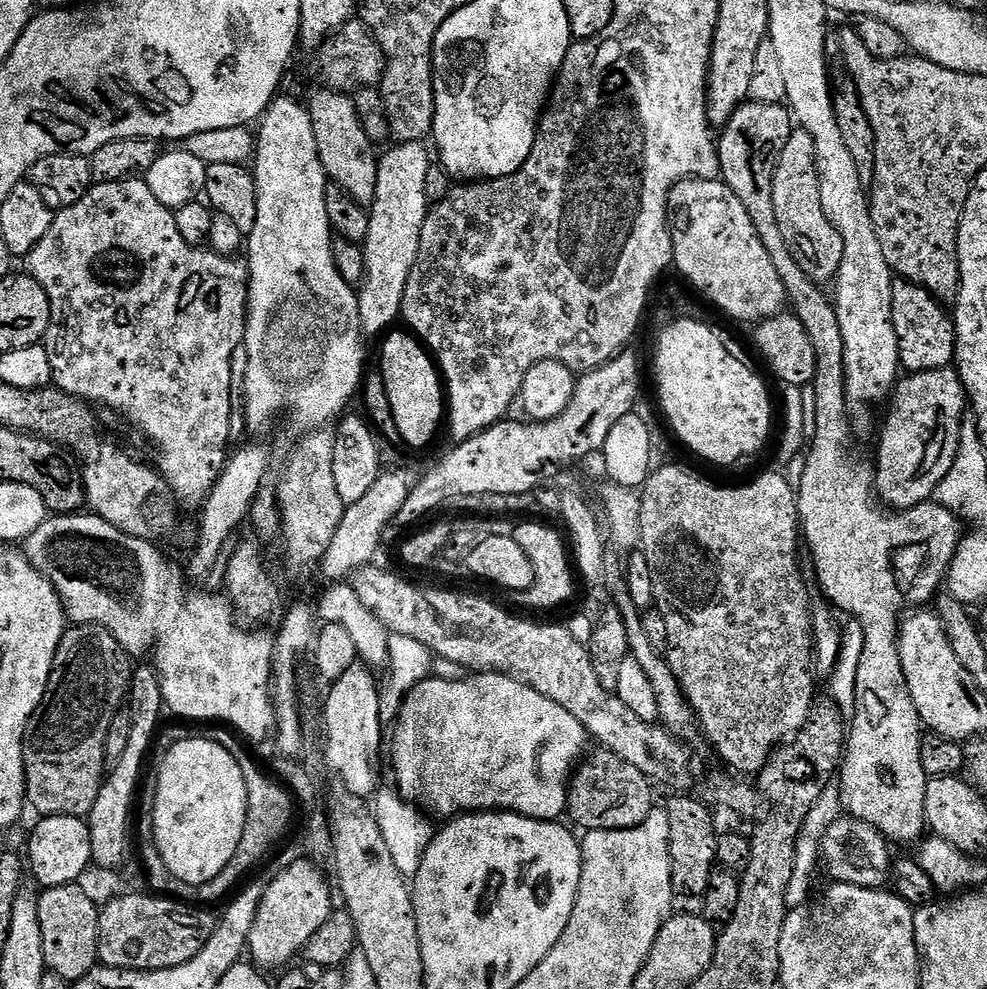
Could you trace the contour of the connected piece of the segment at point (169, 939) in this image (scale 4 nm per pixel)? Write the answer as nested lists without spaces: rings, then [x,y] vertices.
[[[152,894],[118,897],[103,905],[96,947],[99,963],[105,968],[153,972],[190,962],[204,949],[218,923],[217,917],[208,913],[210,911],[200,906],[193,907]]]

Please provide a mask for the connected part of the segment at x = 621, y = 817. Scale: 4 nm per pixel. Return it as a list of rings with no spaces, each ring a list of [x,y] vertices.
[[[600,750],[597,753],[593,760],[585,759],[579,765],[570,781],[567,819],[572,819],[571,823],[577,829],[589,832],[638,827],[654,807],[651,788],[653,785],[649,777],[644,776],[638,766],[622,762],[622,758],[618,758],[613,752]]]

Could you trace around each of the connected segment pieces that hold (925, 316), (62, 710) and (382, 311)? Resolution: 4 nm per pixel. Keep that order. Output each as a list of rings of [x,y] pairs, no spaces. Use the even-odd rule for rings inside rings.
[[[906,279],[892,281],[892,321],[898,334],[900,358],[908,358],[902,365],[905,373],[929,372],[947,368],[956,355],[956,325],[953,317],[944,313],[945,305],[931,296],[925,288]]]
[[[72,626],[65,631],[52,663],[48,684],[44,687],[44,701],[28,719],[28,729],[24,731],[26,800],[40,814],[84,818],[95,806],[95,799],[98,798],[106,777],[104,764],[106,765],[107,732],[126,696],[125,689],[120,689],[120,676],[126,675],[128,671],[131,673],[132,664],[133,657],[124,651],[124,647],[113,638],[107,628]]]
[[[400,142],[397,145],[397,148],[389,147],[389,152],[379,157],[374,168],[376,197],[373,198],[372,204],[370,203],[370,230],[362,245],[367,275],[371,278],[365,279],[358,292],[360,327],[365,337],[379,337],[395,325],[392,324],[395,320],[401,319],[404,288],[408,284],[412,263],[415,262],[420,249],[424,220],[430,211],[428,152],[420,142]]]

